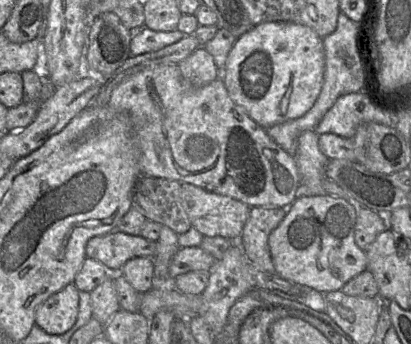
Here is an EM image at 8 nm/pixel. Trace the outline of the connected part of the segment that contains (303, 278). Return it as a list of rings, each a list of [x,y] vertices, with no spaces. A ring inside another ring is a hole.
[[[332,195],[298,197],[287,207],[280,224],[269,235],[275,273],[322,294],[338,291],[367,269],[366,253],[355,242],[356,204]]]

